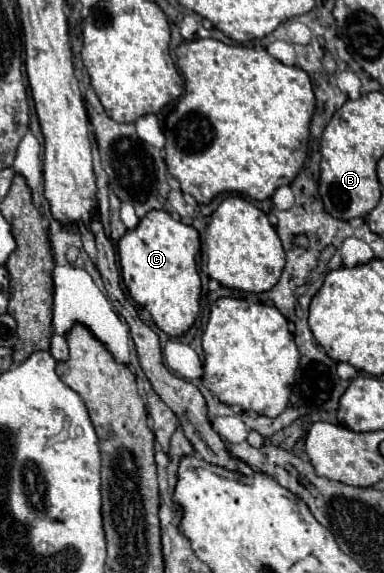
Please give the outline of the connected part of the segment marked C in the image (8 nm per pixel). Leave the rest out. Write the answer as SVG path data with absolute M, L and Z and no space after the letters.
M150 211L150 213L138 223L136 229L126 231L126 235L118 241L118 253L120 253L122 279L124 279L124 285L126 285L128 293L130 293L130 297L132 297L138 305L142 305L142 307L152 315L152 321L158 325L160 331L164 331L164 333L170 335L170 337L180 337L180 335L184 335L184 333L194 325L194 321L196 321L196 317L198 317L198 313L200 313L201 279L198 274L198 267L196 267L196 256L200 253L200 235L198 235L198 231L196 231L192 225L184 225L182 221L174 221L174 219L170 217L170 213L166 213L166 211Z

